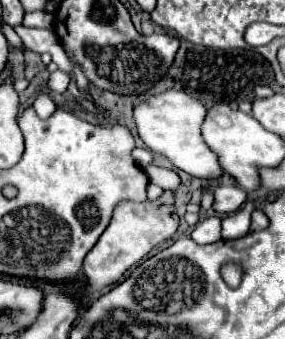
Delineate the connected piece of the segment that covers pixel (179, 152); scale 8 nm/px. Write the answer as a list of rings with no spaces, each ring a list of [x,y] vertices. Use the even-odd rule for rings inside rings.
[[[167,90],[157,96],[143,98],[133,112],[139,136],[149,150],[163,154],[175,168],[187,172],[189,176],[219,178],[225,170],[221,170],[217,154],[203,142],[201,136],[201,124],[205,120],[205,114],[207,108],[183,90]]]

